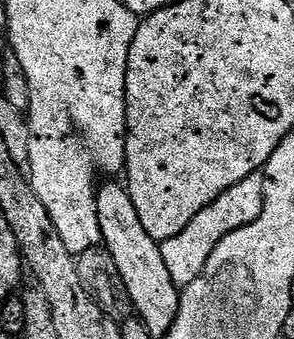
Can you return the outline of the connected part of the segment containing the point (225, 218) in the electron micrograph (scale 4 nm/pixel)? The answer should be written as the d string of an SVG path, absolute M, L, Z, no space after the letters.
M262 173L244 177L244 181L236 181L236 185L232 185L232 189L220 193L220 197L216 197L216 201L212 201L212 205L200 209L200 213L196 213L196 217L192 217L192 221L188 221L188 226L180 233L176 233L176 237L168 237L162 242L160 246L164 253L164 266L168 268L172 281L179 289L192 285L192 281L196 281L196 277L200 277L200 273L204 273L204 265L208 265L208 257L212 257L212 249L216 249L216 245L220 245L220 241L224 241L224 237L228 237L228 233L236 233L236 229L244 229L244 225L252 225L252 221L256 221L256 217L260 217L260 209L264 209L265 184L266 176Z

